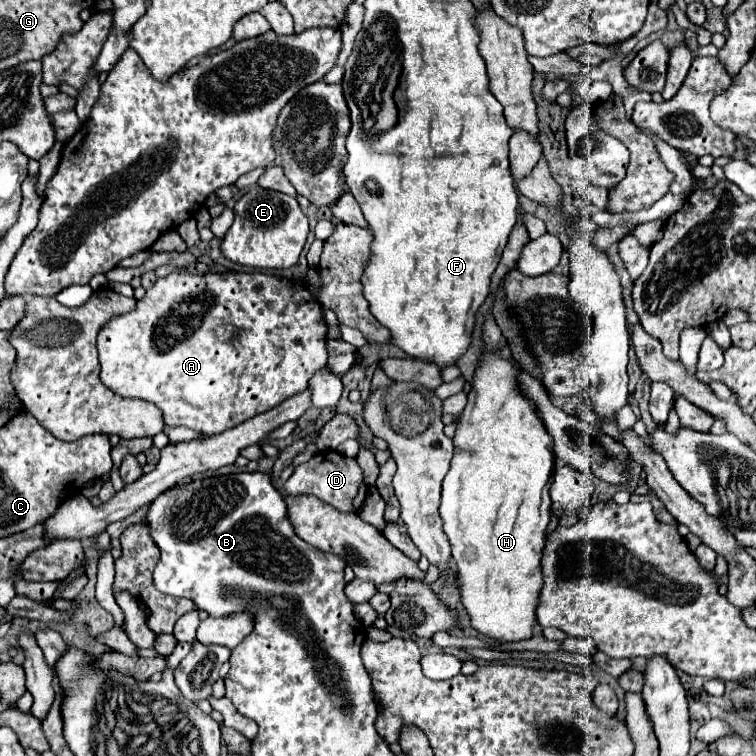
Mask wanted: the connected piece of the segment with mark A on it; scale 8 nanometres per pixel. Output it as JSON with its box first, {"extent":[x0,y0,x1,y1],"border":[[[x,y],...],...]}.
{"extent":[97,272,327,436],"border":[[[173,272],[165,278],[159,278],[141,300],[137,300],[135,312],[117,316],[109,320],[99,336],[97,336],[97,348],[99,348],[99,362],[101,362],[101,380],[107,388],[117,392],[119,396],[125,398],[139,398],[155,404],[163,412],[163,420],[167,426],[187,426],[197,432],[205,432],[207,436],[231,430],[245,420],[253,418],[255,414],[267,412],[273,406],[281,404],[283,400],[303,392],[307,388],[309,378],[323,366],[327,364],[327,348],[325,348],[325,338],[327,338],[327,324],[321,316],[321,304],[313,298],[309,288],[303,284],[303,280],[289,280],[289,278],[279,278],[279,276],[269,276],[261,272],[209,272],[209,274],[191,274],[191,272]]]}

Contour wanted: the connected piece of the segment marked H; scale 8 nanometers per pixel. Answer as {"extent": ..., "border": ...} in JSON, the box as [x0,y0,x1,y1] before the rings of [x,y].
{"extent":[439,354,553,642],"border":[[[485,354],[479,360],[467,396],[469,402],[457,420],[459,428],[453,438],[455,456],[443,480],[439,508],[443,530],[447,532],[453,560],[459,568],[461,602],[471,616],[471,624],[481,634],[501,642],[519,642],[533,636],[531,628],[537,622],[535,608],[543,586],[541,552],[545,546],[545,528],[549,524],[549,488],[553,476],[551,436],[535,412],[535,404],[525,398],[515,384],[517,372],[511,362],[495,354]]]}

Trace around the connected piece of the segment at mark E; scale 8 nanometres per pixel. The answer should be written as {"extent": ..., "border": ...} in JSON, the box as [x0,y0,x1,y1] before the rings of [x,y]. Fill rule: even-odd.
{"extent":[221,184,309,268],"border":[[[253,184],[235,204],[235,222],[221,240],[225,258],[251,268],[291,268],[309,234],[307,216],[295,198]]]}

